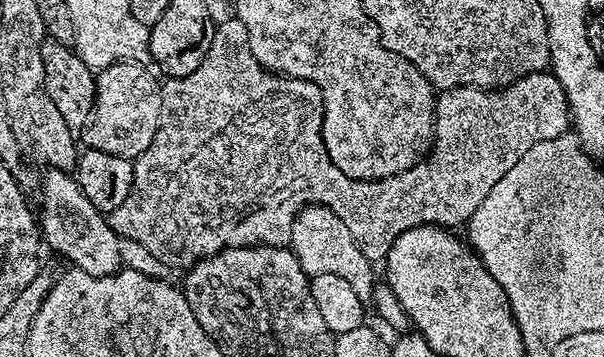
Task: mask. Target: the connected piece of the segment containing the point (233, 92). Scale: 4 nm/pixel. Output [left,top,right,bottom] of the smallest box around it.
[107,16,571,268]

